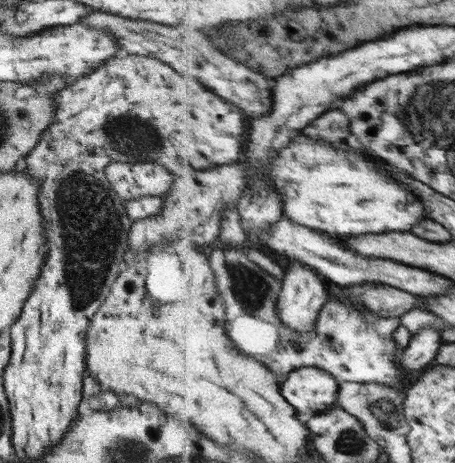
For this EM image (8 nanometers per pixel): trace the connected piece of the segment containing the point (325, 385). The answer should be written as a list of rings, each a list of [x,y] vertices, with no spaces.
[[[318,367],[294,369],[281,387],[285,399],[293,403],[298,413],[313,417],[335,405],[339,390],[340,381],[330,371]]]

